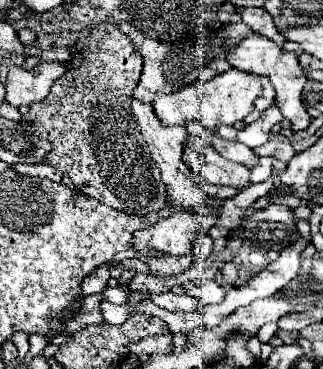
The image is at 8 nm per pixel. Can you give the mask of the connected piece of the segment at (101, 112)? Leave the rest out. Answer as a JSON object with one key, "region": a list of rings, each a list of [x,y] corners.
{"region":[[[95,29],[71,45],[69,51],[71,59],[63,63],[65,73],[53,83],[51,93],[41,103],[29,107],[29,113],[19,121],[21,127],[51,143],[45,163],[67,175],[81,193],[123,213],[147,217],[149,213],[161,211],[165,207],[165,183],[161,181],[161,173],[151,159],[149,147],[145,145],[131,111],[131,93],[139,83],[143,57],[133,47],[129,37],[119,29]]]}

